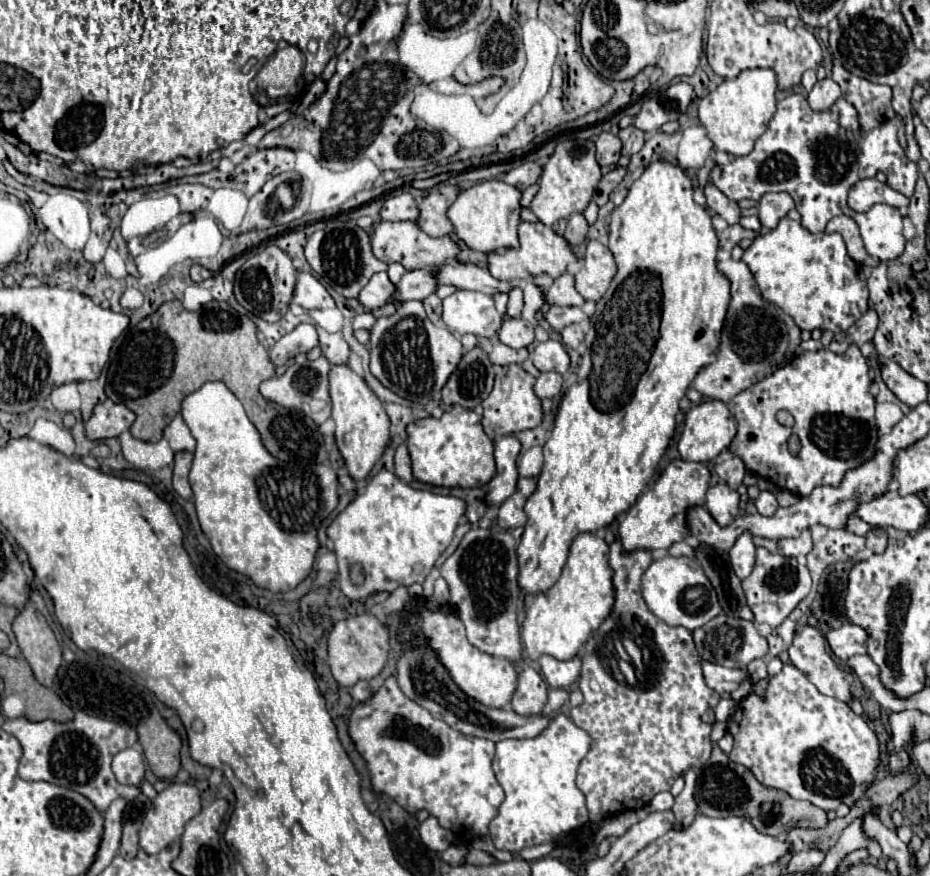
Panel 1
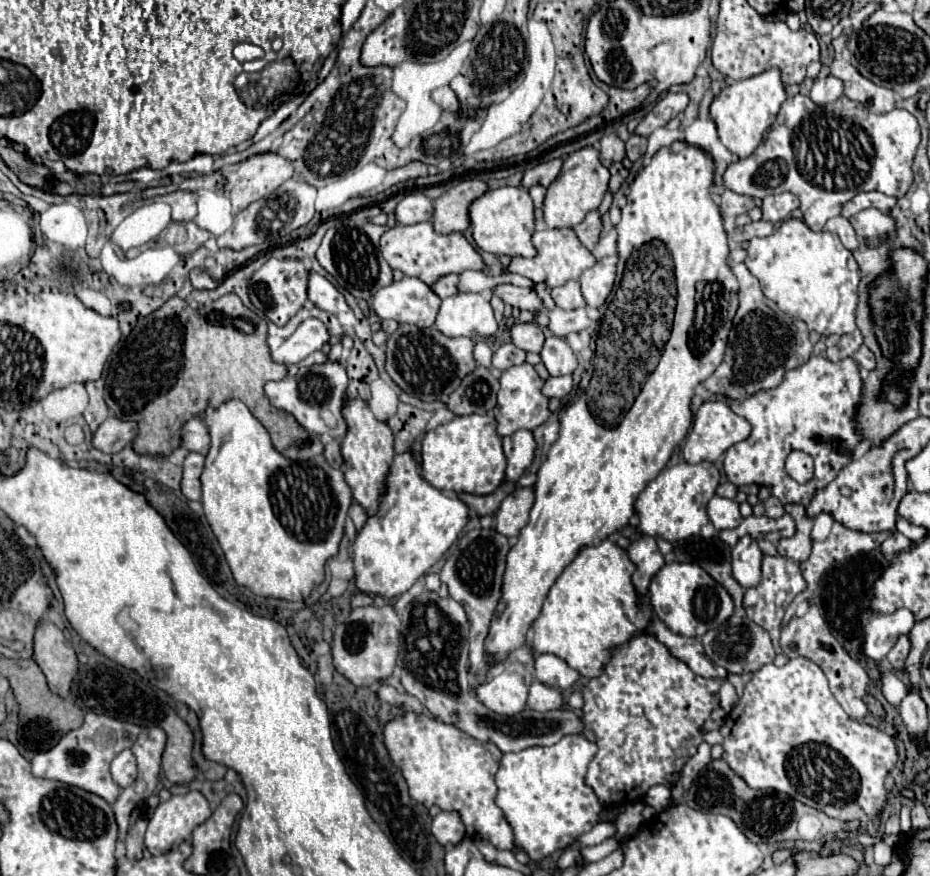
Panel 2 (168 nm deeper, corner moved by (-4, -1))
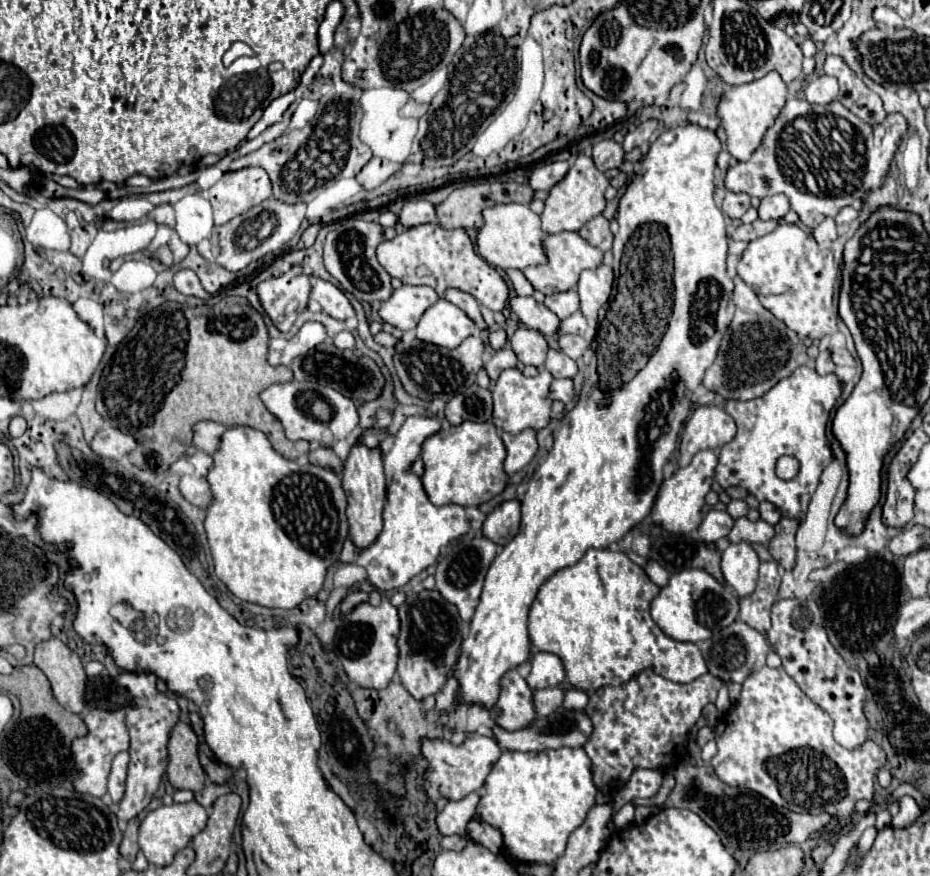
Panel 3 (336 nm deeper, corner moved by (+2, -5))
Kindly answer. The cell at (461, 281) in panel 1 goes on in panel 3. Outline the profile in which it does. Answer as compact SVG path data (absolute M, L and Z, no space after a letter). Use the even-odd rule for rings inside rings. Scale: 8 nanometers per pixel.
M512 297L508 301L510 309L518 315L522 323L526 323L530 329L540 331L542 335L554 335L558 331L560 319L542 303L538 303L534 297Z

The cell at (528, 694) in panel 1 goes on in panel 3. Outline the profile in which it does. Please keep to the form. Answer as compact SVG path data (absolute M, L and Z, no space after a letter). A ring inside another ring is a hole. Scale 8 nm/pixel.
M548 687L548 689L534 691L536 715L548 717L552 711L556 711L562 705L562 699L564 699L564 691L560 687Z

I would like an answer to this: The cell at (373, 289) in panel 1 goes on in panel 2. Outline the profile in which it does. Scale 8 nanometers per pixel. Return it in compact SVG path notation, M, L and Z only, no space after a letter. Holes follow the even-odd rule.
M404 277L392 285L380 289L374 295L372 309L380 319L394 319L398 323L432 327L440 307L440 297L430 285L418 277Z

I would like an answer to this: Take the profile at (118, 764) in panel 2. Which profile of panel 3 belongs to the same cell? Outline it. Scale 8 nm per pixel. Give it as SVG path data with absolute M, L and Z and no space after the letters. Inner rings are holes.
M118 753L112 761L112 771L108 777L108 793L112 797L114 803L118 803L124 795L124 783L126 783L126 765L128 765L130 757L128 753Z

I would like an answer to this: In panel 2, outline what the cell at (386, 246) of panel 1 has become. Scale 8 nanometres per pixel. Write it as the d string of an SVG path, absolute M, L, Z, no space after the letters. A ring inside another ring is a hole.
M430 221L416 225L396 225L382 235L382 255L392 269L400 269L408 277L420 277L424 283L434 285L440 277L456 273L460 275L466 269L488 271L482 255L468 243L462 233L436 233Z

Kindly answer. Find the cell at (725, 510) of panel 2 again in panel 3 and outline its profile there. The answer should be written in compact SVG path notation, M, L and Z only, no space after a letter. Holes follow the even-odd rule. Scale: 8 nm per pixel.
M710 509L704 515L702 525L698 527L698 535L706 541L706 543L714 543L722 537L726 537L730 533L734 525L734 519L726 513L726 511L718 511L718 509Z

